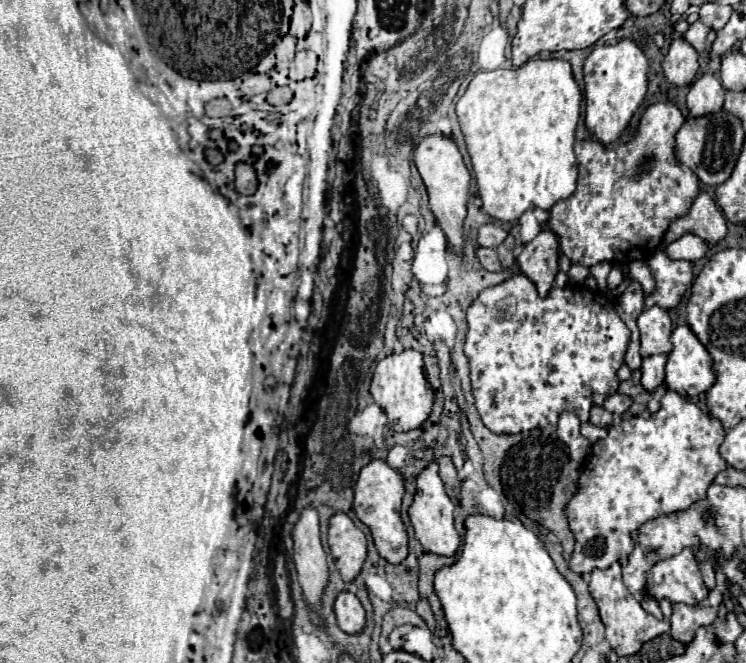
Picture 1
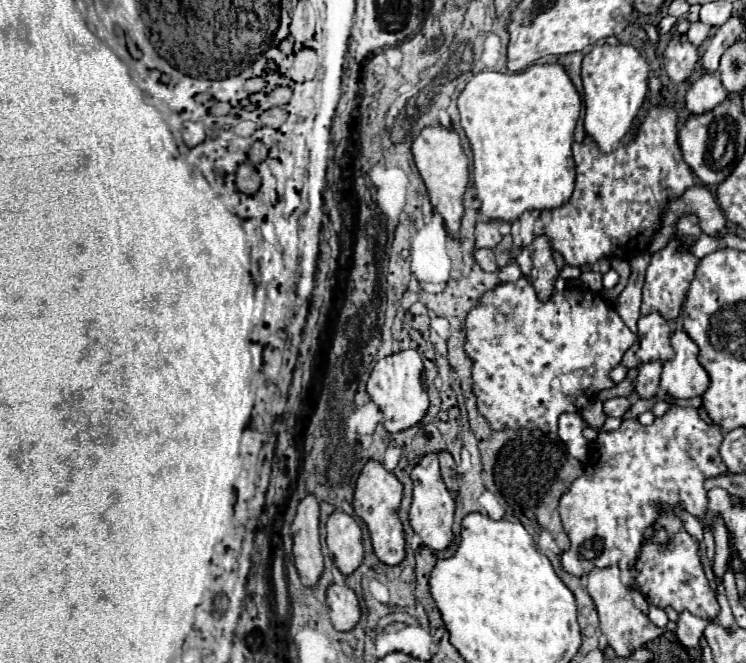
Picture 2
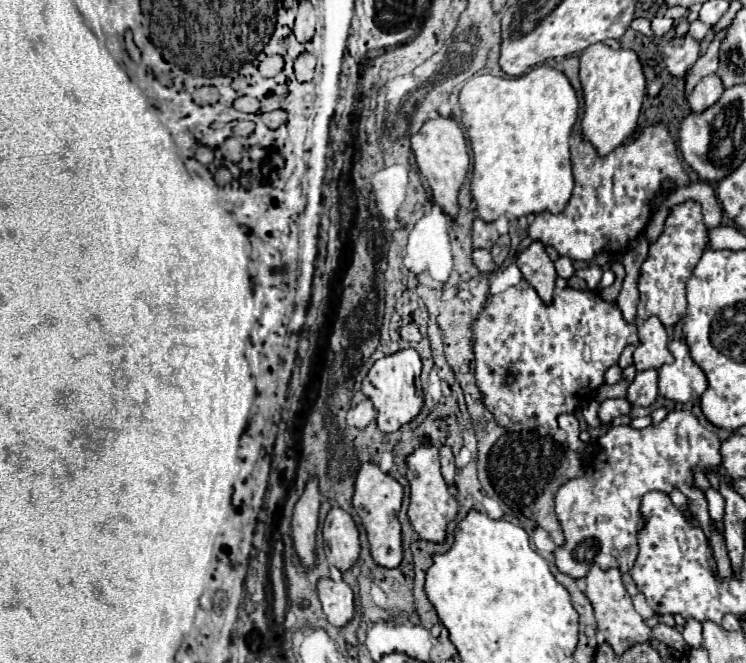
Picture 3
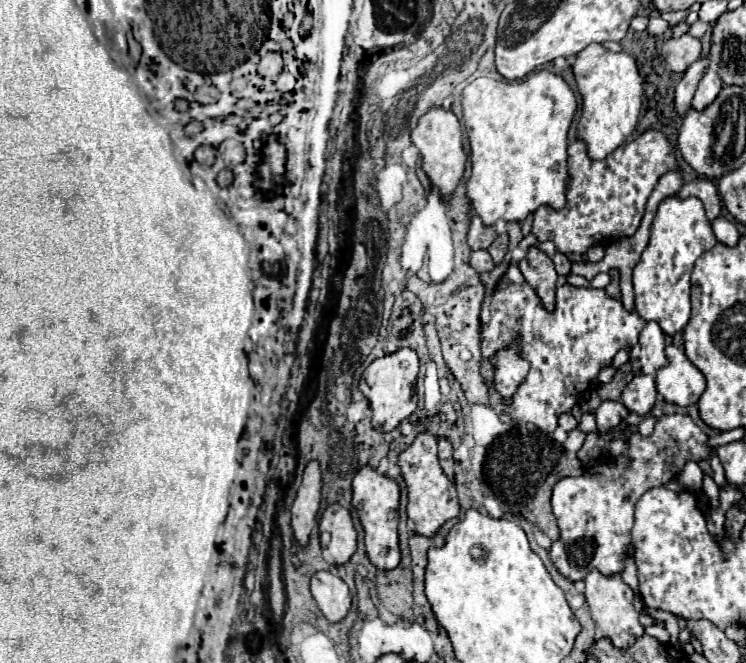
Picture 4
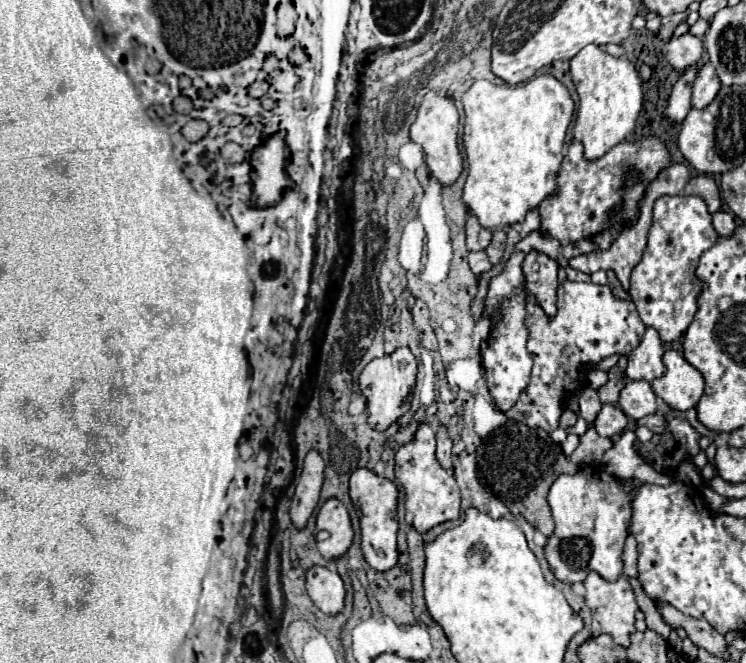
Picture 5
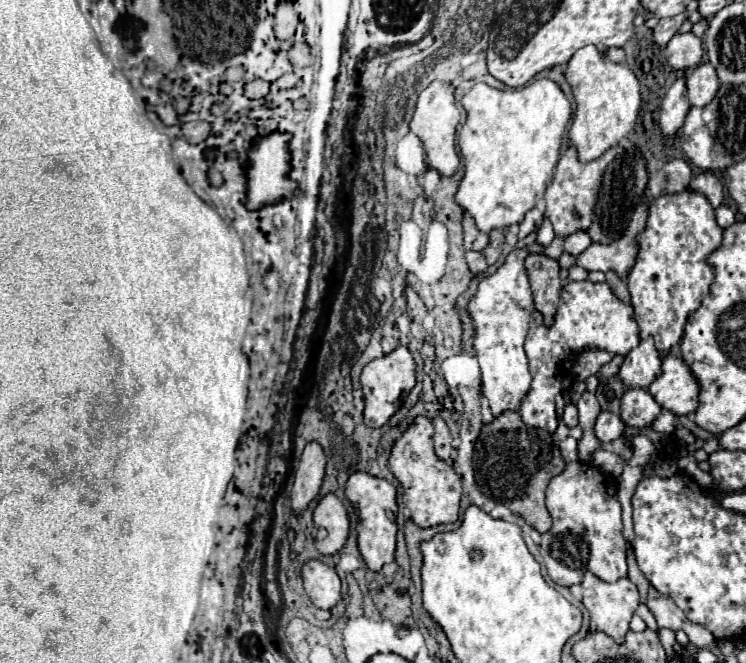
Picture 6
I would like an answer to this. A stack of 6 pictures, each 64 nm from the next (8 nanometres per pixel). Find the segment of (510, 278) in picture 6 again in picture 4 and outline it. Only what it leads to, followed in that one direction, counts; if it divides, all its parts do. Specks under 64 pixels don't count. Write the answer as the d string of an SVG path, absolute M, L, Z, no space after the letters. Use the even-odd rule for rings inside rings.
M514 340L508 348L498 350L490 360L494 366L494 390L502 396L504 404L510 404L516 388L524 382L530 370L528 360L524 360L524 354L520 352L520 342Z

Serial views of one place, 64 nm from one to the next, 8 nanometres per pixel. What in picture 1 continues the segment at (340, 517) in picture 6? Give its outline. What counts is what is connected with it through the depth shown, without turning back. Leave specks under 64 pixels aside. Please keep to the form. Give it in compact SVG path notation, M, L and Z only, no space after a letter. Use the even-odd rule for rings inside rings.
M344 512L330 518L328 546L342 580L354 580L366 558L366 536Z

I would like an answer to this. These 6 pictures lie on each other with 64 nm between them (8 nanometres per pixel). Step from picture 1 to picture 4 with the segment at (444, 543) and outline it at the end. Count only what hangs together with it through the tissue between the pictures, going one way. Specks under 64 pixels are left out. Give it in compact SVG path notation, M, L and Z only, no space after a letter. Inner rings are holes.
M420 432L416 440L400 452L398 456L398 466L400 474L408 486L408 516L414 522L414 532L422 536L434 536L438 528L460 514L458 506L458 496L456 496L456 486L454 482L442 472L438 464L438 450L436 450L436 436L430 432Z

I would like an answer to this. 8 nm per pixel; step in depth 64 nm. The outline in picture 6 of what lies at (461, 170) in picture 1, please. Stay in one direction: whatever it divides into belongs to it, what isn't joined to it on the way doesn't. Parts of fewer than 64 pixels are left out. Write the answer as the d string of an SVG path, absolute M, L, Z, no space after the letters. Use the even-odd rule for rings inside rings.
M434 80L426 90L420 92L414 118L410 120L410 130L422 140L426 150L428 166L436 168L442 176L452 176L460 164L460 158L454 150L454 138L456 138L456 126L460 122L460 112L454 106L454 86Z

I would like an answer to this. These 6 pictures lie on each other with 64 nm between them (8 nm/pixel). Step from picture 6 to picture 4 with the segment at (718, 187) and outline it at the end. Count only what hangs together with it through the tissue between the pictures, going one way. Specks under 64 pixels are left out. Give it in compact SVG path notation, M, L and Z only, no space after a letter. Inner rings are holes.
M696 178L692 182L686 182L682 186L682 190L678 192L678 198L688 198L688 196L696 196L696 198L700 198L704 202L708 220L714 220L714 218L720 216L720 210L722 210L720 194L718 194L716 186L708 178Z

